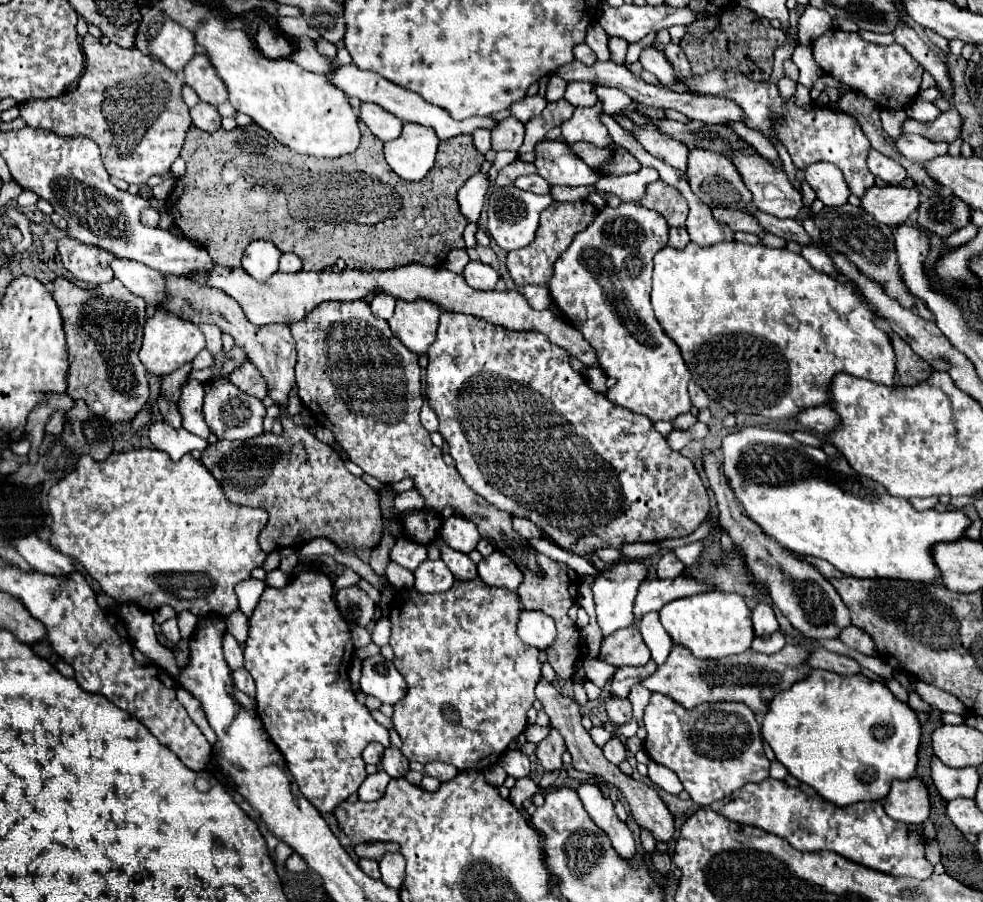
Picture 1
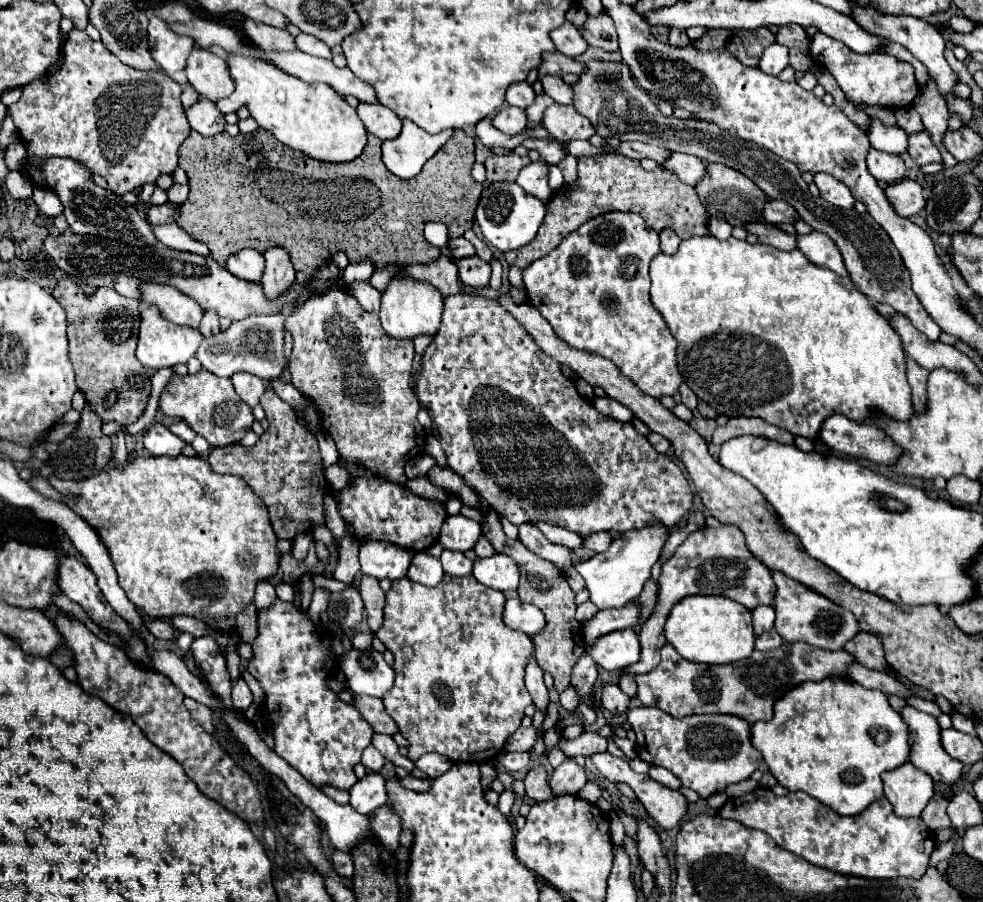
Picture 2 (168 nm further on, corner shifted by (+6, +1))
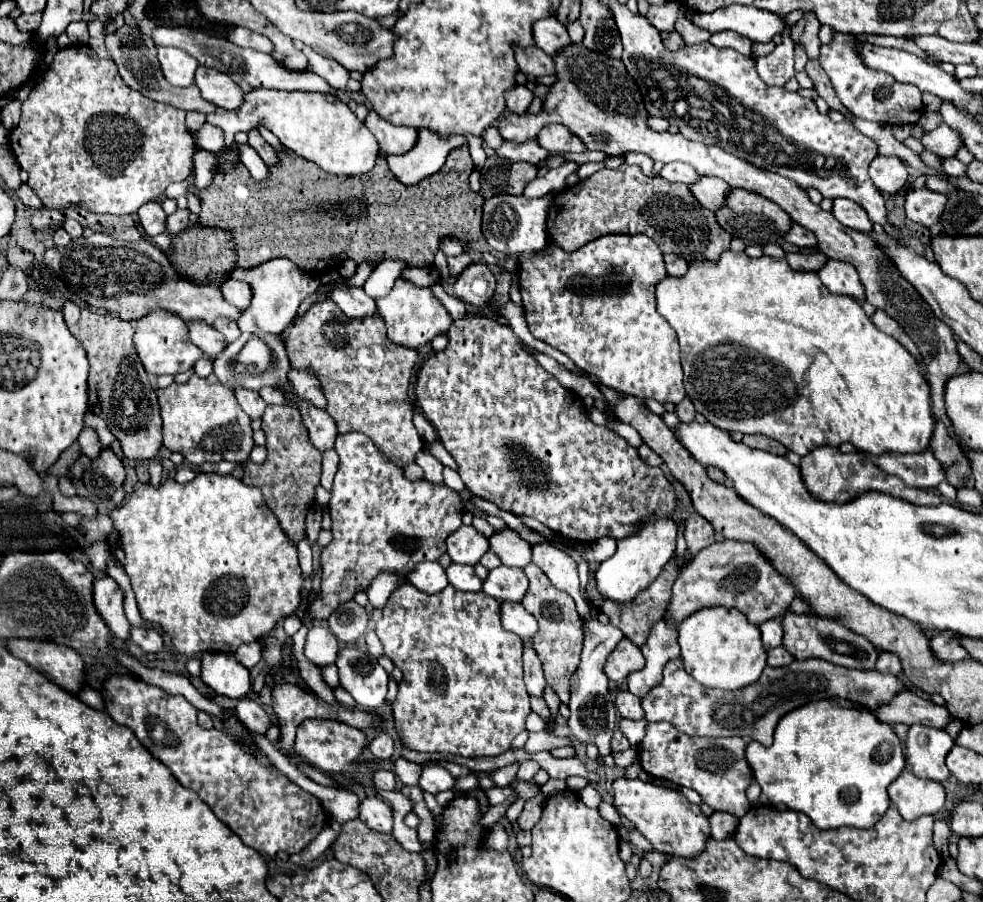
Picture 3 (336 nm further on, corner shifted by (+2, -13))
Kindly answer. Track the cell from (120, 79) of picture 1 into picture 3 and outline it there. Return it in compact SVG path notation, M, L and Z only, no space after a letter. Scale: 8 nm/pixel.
M70 45L66 49L60 49L52 61L52 67L44 73L42 81L32 89L30 97L22 103L22 117L18 127L10 133L10 147L20 163L20 167L24 171L28 171L30 179L28 185L34 189L34 193L44 201L44 205L48 209L68 209L68 207L82 207L88 211L96 211L96 213L112 213L112 215L126 215L126 213L136 213L140 205L160 199L164 195L164 189L174 183L174 181L184 181L190 175L190 167L192 167L192 155L198 149L192 133L186 129L184 125L184 117L186 111L176 109L172 105L166 103L158 103L152 101L144 95L140 95L138 91L132 91L118 75L116 63L112 63L110 59L102 59L94 53L94 49L90 45Z

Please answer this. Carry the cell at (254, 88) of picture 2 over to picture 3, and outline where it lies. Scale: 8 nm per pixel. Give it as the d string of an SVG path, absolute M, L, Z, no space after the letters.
M252 89L244 95L240 109L210 113L208 123L224 127L226 135L264 125L288 151L316 163L320 169L332 175L364 175L374 167L376 155L380 153L374 135L364 127L362 121L356 119L348 105L338 97L324 93Z

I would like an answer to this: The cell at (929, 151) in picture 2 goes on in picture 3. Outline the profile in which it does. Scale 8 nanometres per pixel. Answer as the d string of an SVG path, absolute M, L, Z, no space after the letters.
M948 157L948 159L942 159L942 171L950 177L960 177L966 173L966 165L960 163L956 157Z

